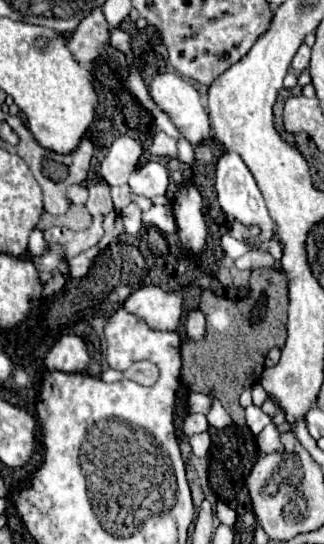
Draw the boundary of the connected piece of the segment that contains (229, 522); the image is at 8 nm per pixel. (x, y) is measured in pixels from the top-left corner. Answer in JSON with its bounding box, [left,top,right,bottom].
[215,500,235,528]

